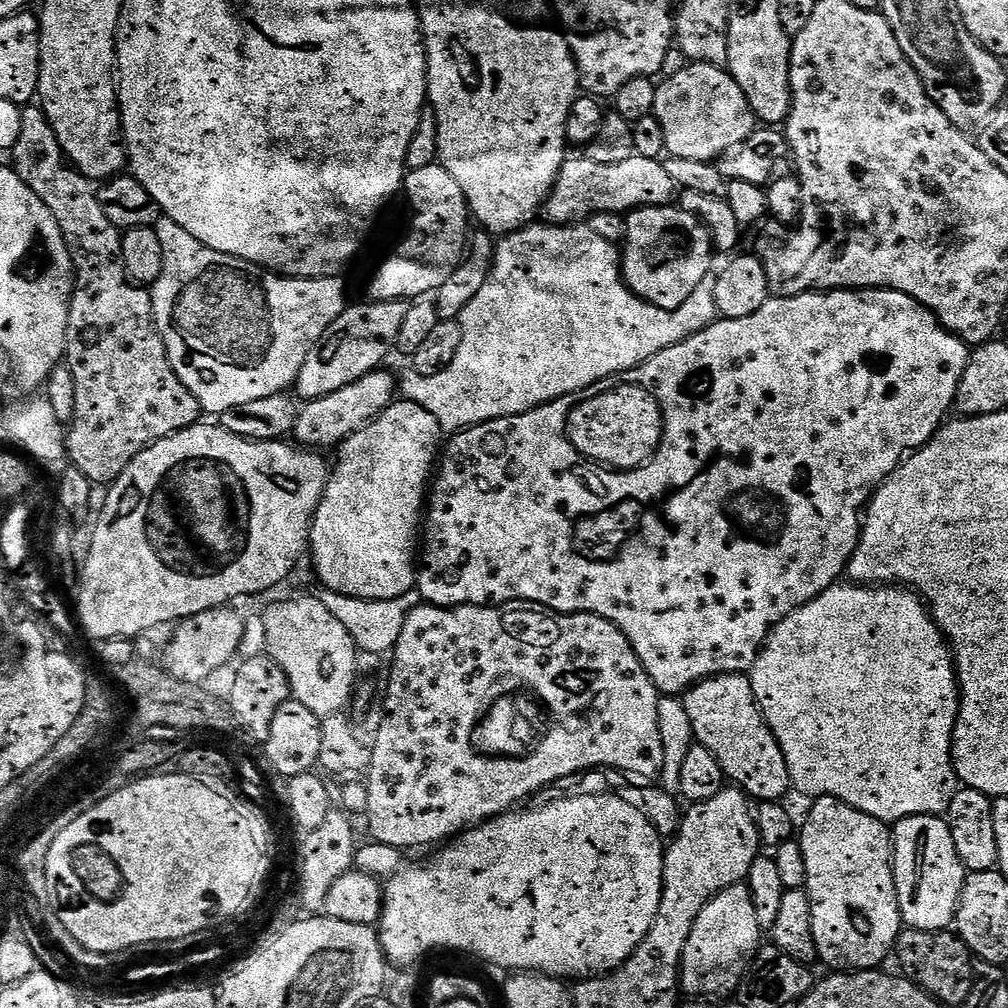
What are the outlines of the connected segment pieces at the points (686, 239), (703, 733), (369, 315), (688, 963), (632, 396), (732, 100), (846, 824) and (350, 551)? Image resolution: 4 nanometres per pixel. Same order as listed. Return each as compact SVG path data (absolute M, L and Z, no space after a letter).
M679 206L667 208L638 208L627 213L628 238L622 248L622 275L629 290L636 296L650 301L654 306L674 312L698 290L703 280L709 279L712 268L713 237L703 220L687 213Z
M747 675L714 676L688 689L683 693L682 699L686 706L686 713L693 724L695 743L706 746L714 758L722 766L725 777L733 785L739 786L753 801L780 802L787 792L793 791L792 772L786 766L786 758L782 754L782 746L774 738L770 726L760 713L760 707L754 694L754 686Z
M402 300L367 303L357 308L345 308L327 339L308 357L294 385L295 395L301 401L321 400L336 390L342 390L344 386L358 382L366 374L377 371L383 365L380 363L394 352L398 330L402 330L408 304Z
M747 883L722 890L704 907L702 914L698 914L694 930L690 930L680 963L681 989L692 998L731 997L761 947L760 939L762 933L758 926L758 914L754 914L754 898Z
M640 367L632 368L629 372L621 372L619 376L612 376L609 380L602 380L598 388L599 391L595 394L577 399L576 404L568 404L568 412L564 412L564 432L560 432L560 436L564 436L564 444L568 444L568 448L578 450L578 454L586 458L586 462L590 462L597 470L604 470L608 476L636 476L636 472L648 472L648 468L652 468L652 464L660 460L660 452L664 452L664 444L668 444L668 400L660 400L660 396L656 396L656 388L640 380Z
M692 62L689 68L680 68L669 80L660 80L656 86L654 110L652 115L658 118L662 126L662 134L666 134L666 153L674 158L690 158L694 162L715 162L720 157L739 148L756 131L758 121L752 113L750 102L746 102L746 94L742 94L742 86L734 82L734 78L723 67L714 64Z
M822 796L815 801L816 804L808 812L808 821L802 824L798 832L798 843L802 850L802 858L806 862L806 891L810 898L812 907L812 921L814 922L814 942L816 943L816 955L821 961L832 967L832 970L876 970L889 955L893 955L896 941L900 939L902 921L900 918L900 907L898 906L898 894L896 893L896 879L892 873L892 837L893 829L884 821L874 818L870 814L862 814L862 810L854 810L846 802L842 802L833 796Z
M400 398L378 419L339 445L340 461L334 464L328 489L312 521L310 537L310 560L312 556L316 576L327 591L363 600L398 600L417 587L418 533L430 477L442 452L440 436L440 423L430 410L418 406L411 398Z

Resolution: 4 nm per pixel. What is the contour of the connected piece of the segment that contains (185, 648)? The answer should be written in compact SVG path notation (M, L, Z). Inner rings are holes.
M211 608L197 616L190 616L175 629L172 641L164 652L163 669L176 680L203 685L219 668L224 668L237 655L244 632L242 616L232 610Z

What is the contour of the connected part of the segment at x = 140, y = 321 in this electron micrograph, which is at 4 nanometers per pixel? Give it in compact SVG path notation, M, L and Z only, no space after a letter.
M28 106L22 114L22 135L10 150L14 171L50 206L50 214L58 222L72 251L75 268L75 288L72 294L72 307L68 309L68 351L66 366L74 374L76 387L76 419L71 421L66 432L68 441L68 460L91 480L93 485L111 485L126 470L126 466L135 456L151 444L157 444L175 432L186 430L192 424L202 420L202 409L186 390L186 386L172 369L168 351L164 345L164 336L156 329L156 316L152 313L152 293L129 276L124 265L121 229L106 218L102 210L97 185L72 167L64 155L54 134L54 126L46 118L43 108Z

